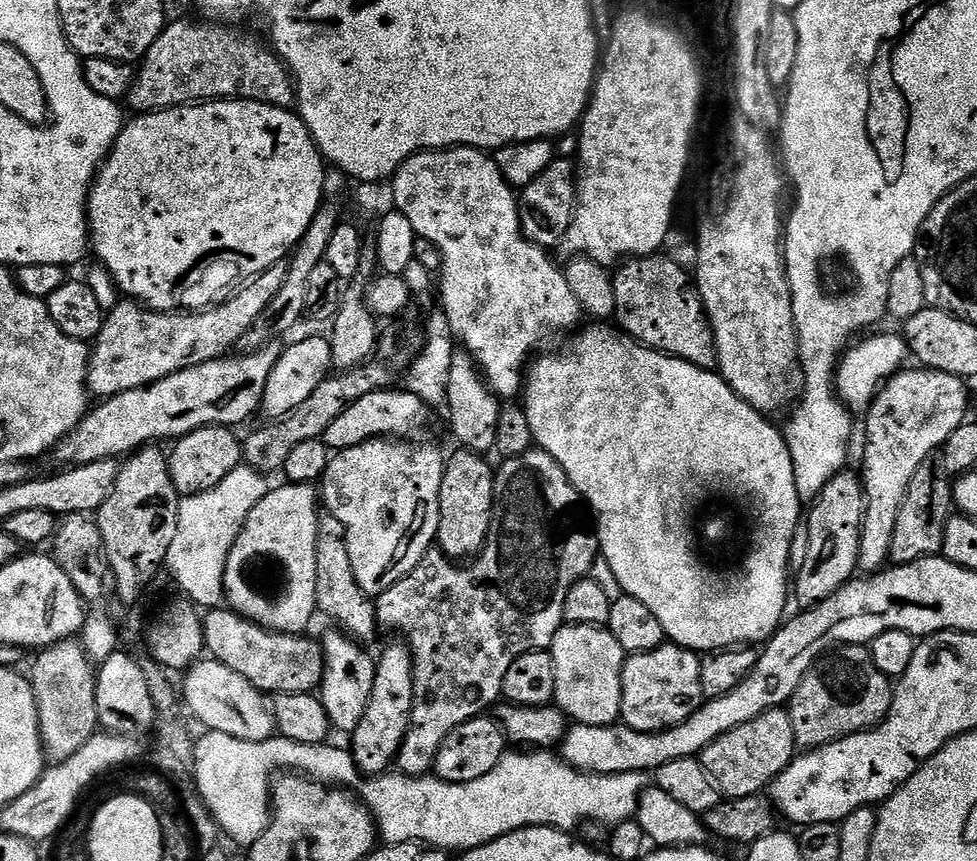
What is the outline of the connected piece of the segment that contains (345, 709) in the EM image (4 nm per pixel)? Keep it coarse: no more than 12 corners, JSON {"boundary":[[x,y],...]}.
{"boundary":[[343,631],[322,636],[318,695],[350,734],[374,694],[377,661]]}

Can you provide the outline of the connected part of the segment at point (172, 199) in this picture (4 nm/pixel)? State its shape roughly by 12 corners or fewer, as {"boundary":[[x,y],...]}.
{"boundary":[[136,114],[89,193],[125,297],[211,308],[325,203],[299,114]]}

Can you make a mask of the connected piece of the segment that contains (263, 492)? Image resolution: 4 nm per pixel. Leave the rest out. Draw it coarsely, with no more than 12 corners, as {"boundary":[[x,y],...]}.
{"boundary":[[242,462],[181,499],[166,568],[201,609],[225,603],[228,552],[270,489]]}

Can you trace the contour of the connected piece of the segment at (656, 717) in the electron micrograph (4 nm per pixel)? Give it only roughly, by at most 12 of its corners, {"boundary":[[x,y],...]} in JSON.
{"boundary":[[665,642],[624,661],[620,720],[665,732],[705,702],[701,657]]}

